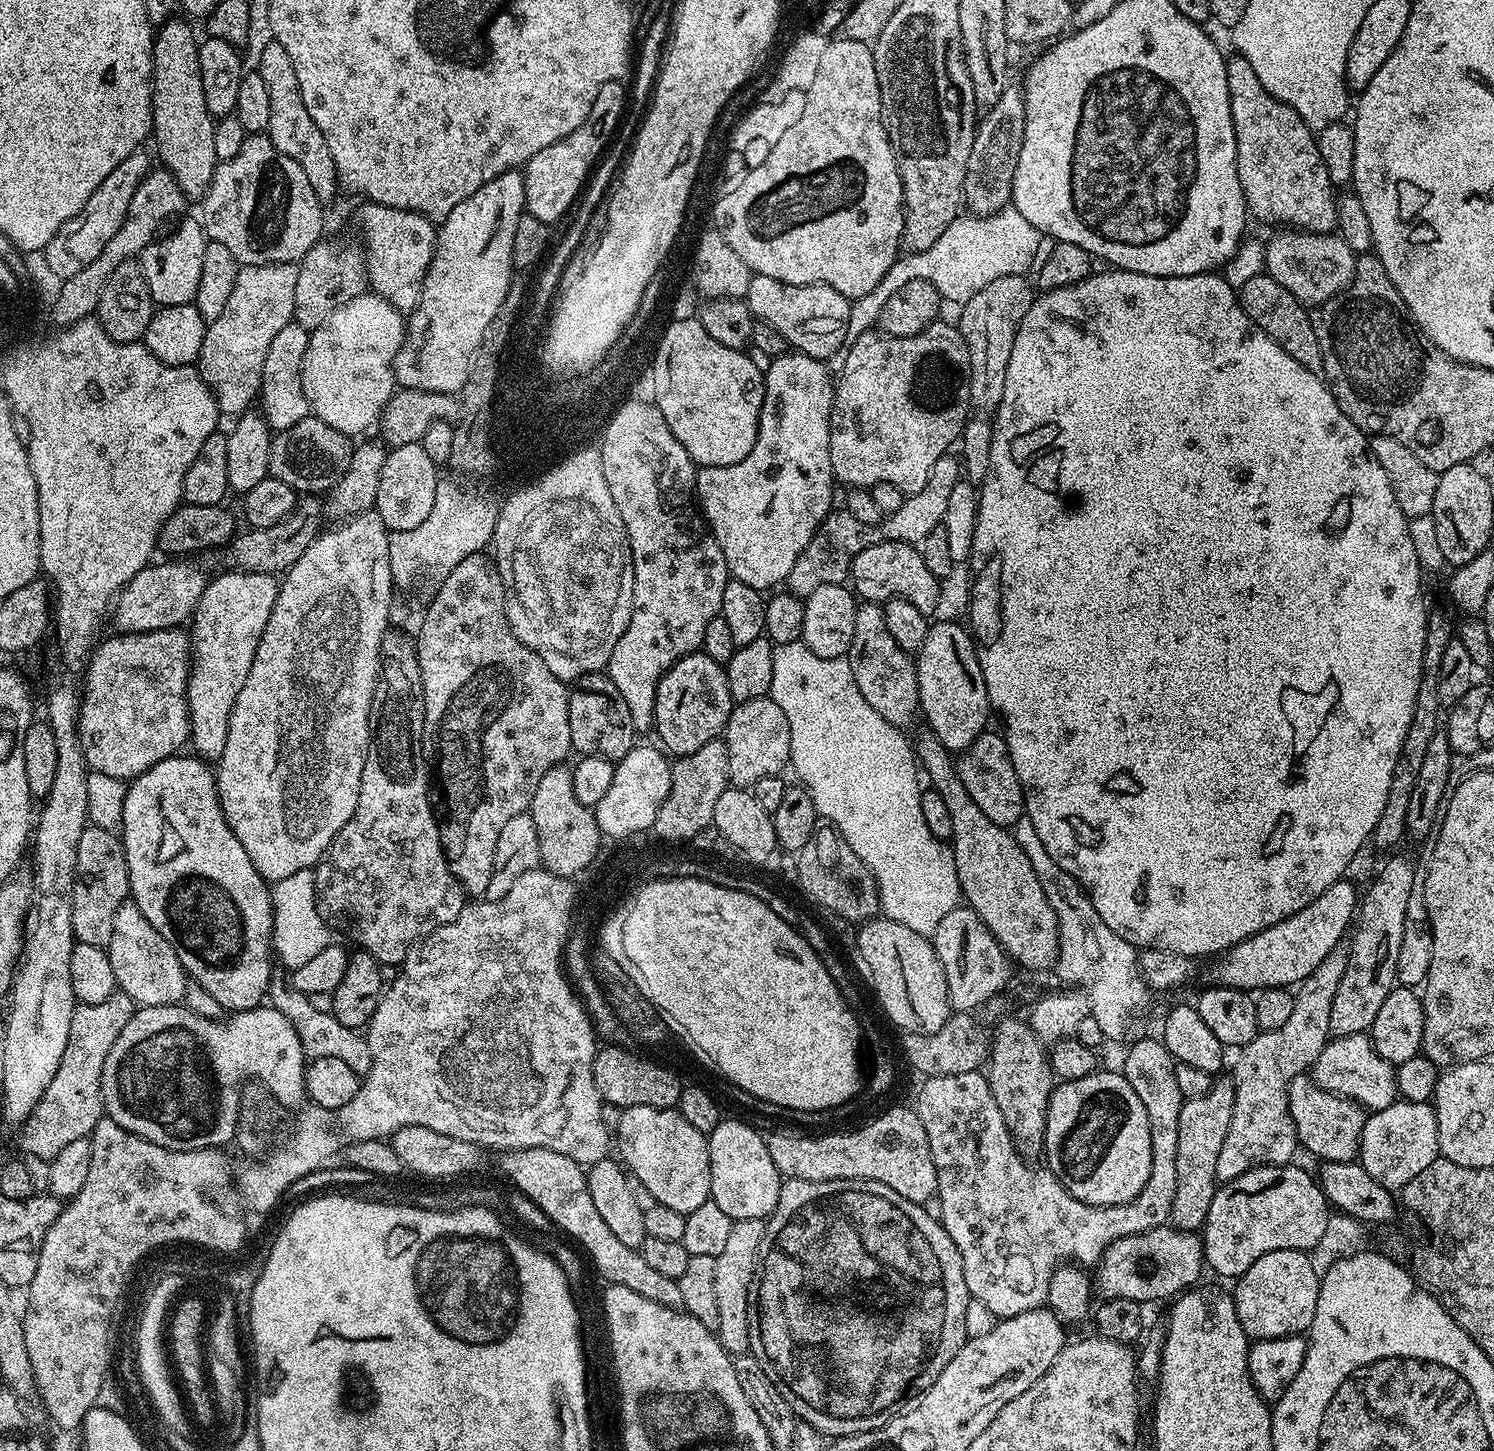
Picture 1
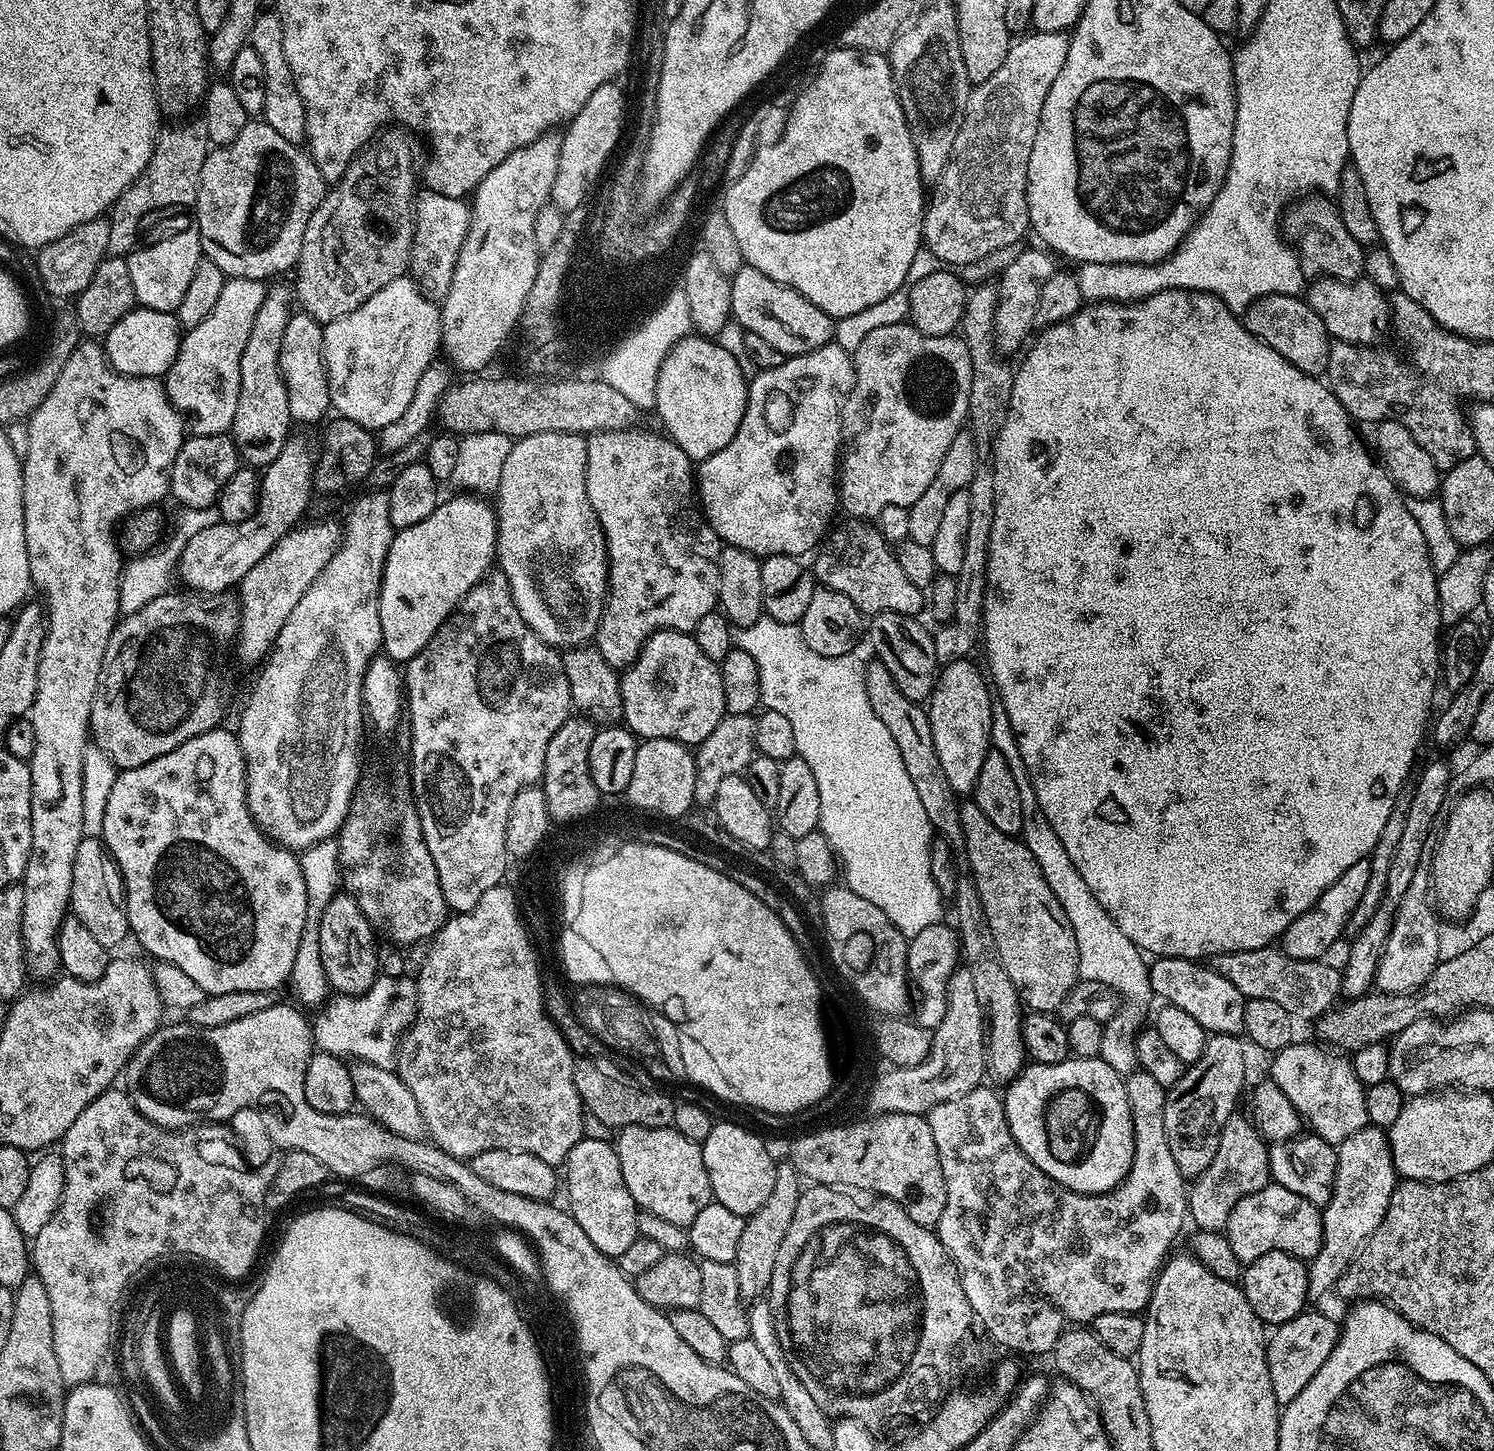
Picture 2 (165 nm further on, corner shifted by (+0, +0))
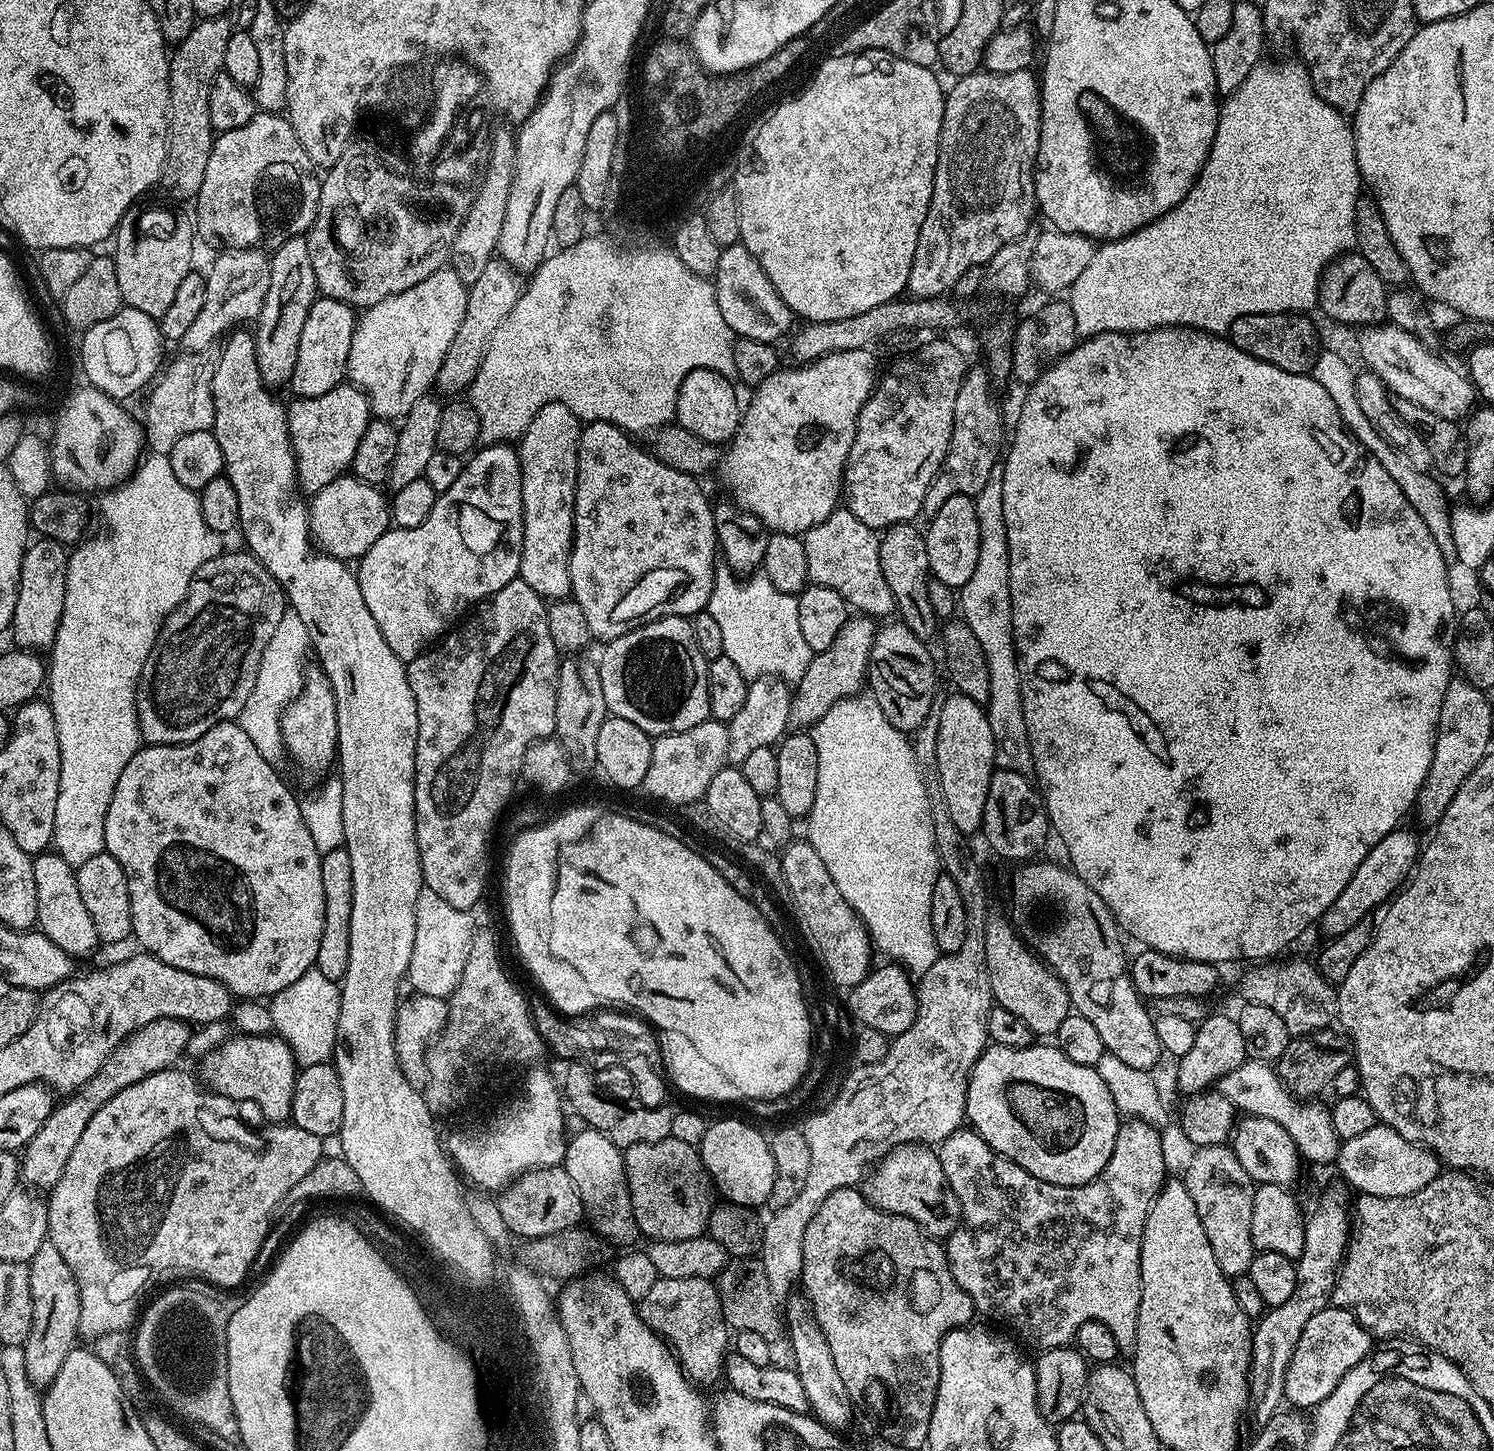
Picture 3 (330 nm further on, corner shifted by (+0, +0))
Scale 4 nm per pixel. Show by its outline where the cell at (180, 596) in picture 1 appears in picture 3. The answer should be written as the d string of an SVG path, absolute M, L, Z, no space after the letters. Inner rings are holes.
M351 382L340 384L326 394L318 394L318 398L301 396L287 405L288 433L292 439L292 453L296 456L296 475L298 484L305 493L315 494L322 486L330 486L339 476L345 475L354 462L354 454L358 444L362 442L362 434L366 434L366 426L373 419L374 413L368 404L368 396L361 388Z

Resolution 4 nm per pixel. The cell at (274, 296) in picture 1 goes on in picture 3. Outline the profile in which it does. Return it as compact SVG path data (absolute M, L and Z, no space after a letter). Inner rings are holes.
M203 352L180 354L169 368L167 365L163 369L158 383L147 393L148 409L145 410L144 416L142 415L142 424L147 447L155 455L167 456L174 442L182 438L182 434L211 429L214 422L212 379L216 360L210 357L211 355Z

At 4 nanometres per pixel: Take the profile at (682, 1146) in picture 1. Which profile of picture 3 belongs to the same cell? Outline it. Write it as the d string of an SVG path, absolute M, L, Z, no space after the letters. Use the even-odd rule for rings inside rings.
M669 1138L662 1142L638 1142L623 1149L623 1154L636 1226L648 1235L649 1241L705 1235L708 1215L714 1207L714 1188L693 1145Z

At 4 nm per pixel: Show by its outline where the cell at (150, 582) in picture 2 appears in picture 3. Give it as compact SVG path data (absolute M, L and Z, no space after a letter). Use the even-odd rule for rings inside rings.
M148 454L136 465L135 472L127 480L101 491L100 516L104 519L104 529L97 536L89 535L80 541L68 553L68 569L66 570L66 602L62 606L62 618L58 622L58 634L54 638L50 649L50 663L46 668L46 700L52 706L54 722L58 730L58 750L60 751L60 793L58 806L54 806L54 834L52 844L54 851L60 855L67 864L78 866L94 854L105 851L104 839L106 838L106 814L110 810L110 802L114 798L114 786L118 786L118 778L122 778L122 770L126 770L126 762L134 758L134 754L142 747L140 735L140 719L136 713L136 690L140 686L140 675L146 666L146 658L150 658L150 650L160 633L160 627L166 618L179 604L188 597L190 582L198 574L198 570L210 558L220 555L225 551L225 537L221 533L210 530L202 519L202 506L200 497L191 492L174 474L167 456Z

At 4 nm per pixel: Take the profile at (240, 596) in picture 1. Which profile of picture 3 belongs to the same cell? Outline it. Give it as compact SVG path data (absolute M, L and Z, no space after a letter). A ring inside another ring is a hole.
M351 474L339 476L330 486L322 486L310 500L310 527L312 539L323 551L330 556L337 556L339 560L345 562L359 561L361 556L382 538L382 534L390 527L390 500L386 495L383 496L381 489L374 484L368 484L364 480L357 480Z

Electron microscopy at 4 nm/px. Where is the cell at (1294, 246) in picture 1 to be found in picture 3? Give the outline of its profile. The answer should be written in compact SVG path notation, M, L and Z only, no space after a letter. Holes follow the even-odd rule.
M1387 322L1365 327L1361 332L1360 356L1368 363L1367 371L1378 374L1393 397L1414 402L1414 406L1422 406L1422 410L1430 410L1443 420L1460 422L1473 411L1478 393L1471 379L1461 369L1460 373L1446 361L1431 356L1429 345Z

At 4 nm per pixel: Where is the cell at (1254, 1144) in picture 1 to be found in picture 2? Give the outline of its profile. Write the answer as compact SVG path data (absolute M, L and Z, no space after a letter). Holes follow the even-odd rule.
M1234 1114L1226 1122L1226 1126L1222 1130L1222 1138L1218 1142L1218 1151L1214 1153L1214 1162L1210 1162L1210 1166L1206 1166L1206 1170L1202 1170L1202 1174L1191 1181L1188 1189L1188 1214L1191 1223L1196 1223L1195 1227L1205 1232L1218 1232L1227 1229L1230 1210L1234 1210L1234 1206L1238 1206L1238 1202L1242 1202L1242 1198L1246 1198L1246 1194L1254 1194L1254 1190L1262 1190L1270 1182L1268 1174L1269 1145L1251 1119L1247 1115L1240 1115Z

